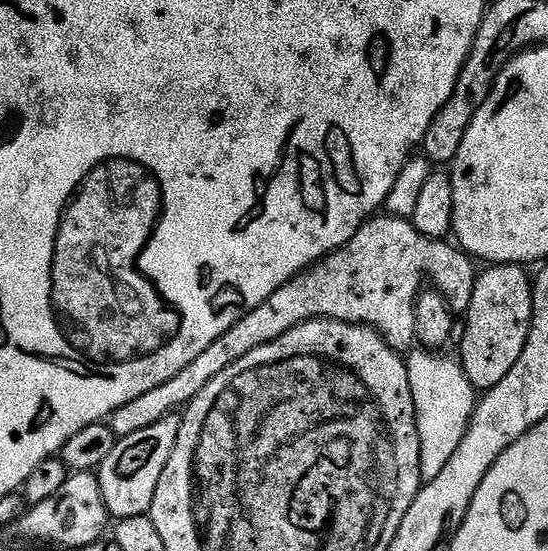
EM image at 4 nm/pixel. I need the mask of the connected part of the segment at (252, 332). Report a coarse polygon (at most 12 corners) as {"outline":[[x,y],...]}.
{"outline":[[368,218],[109,419],[116,439],[186,408],[229,364],[311,318],[415,342],[428,283],[466,311],[476,263],[408,219]]}

